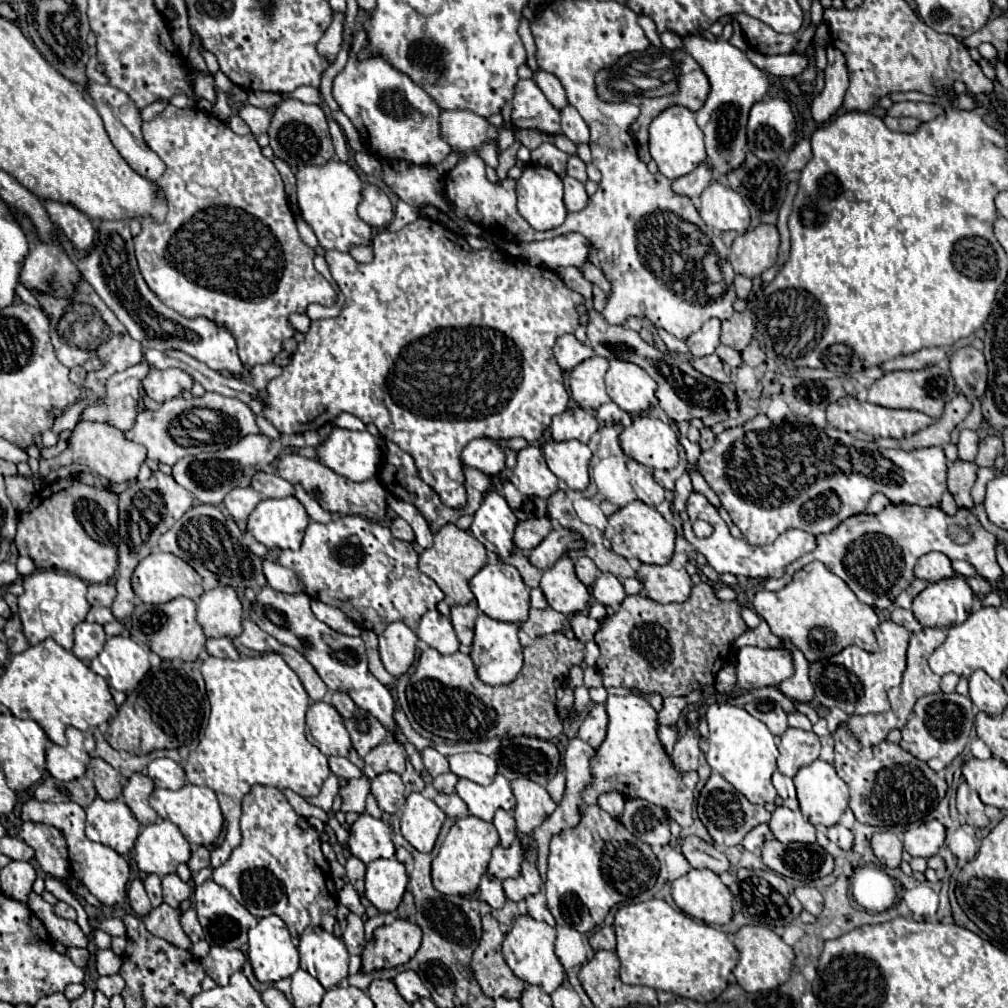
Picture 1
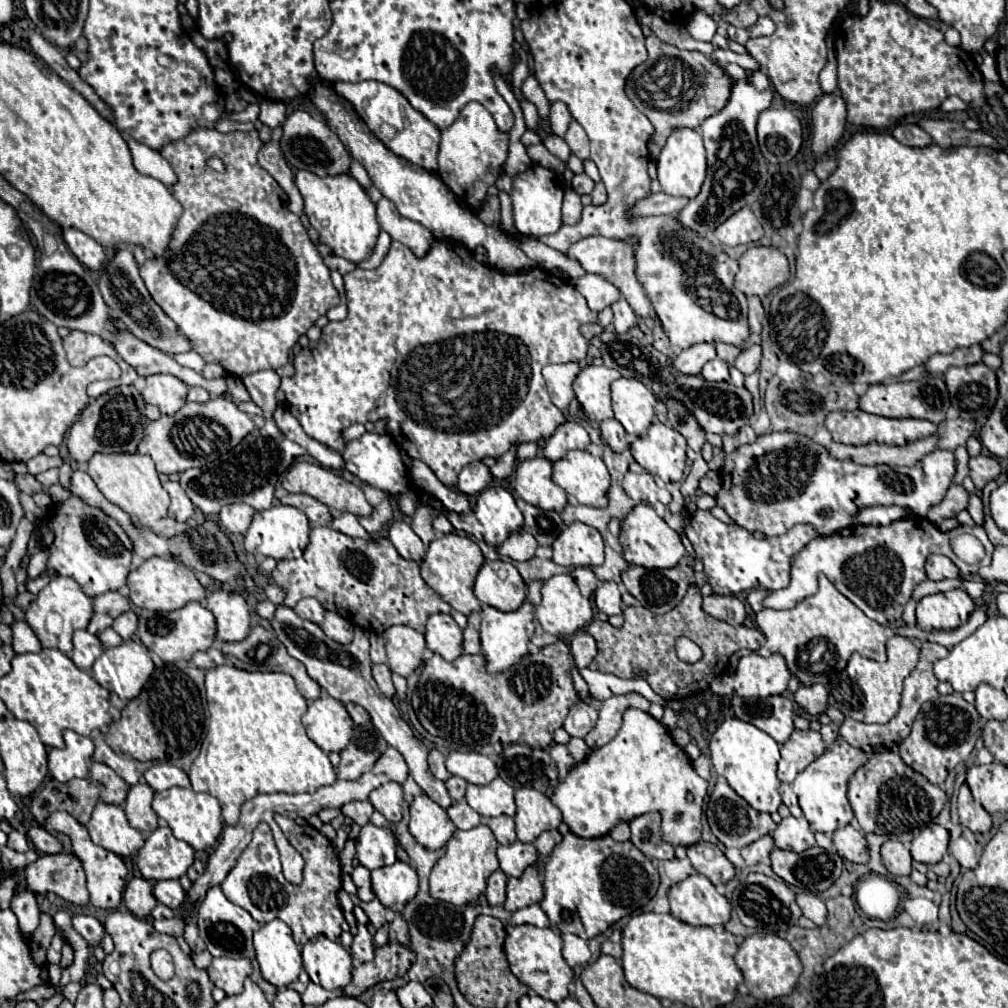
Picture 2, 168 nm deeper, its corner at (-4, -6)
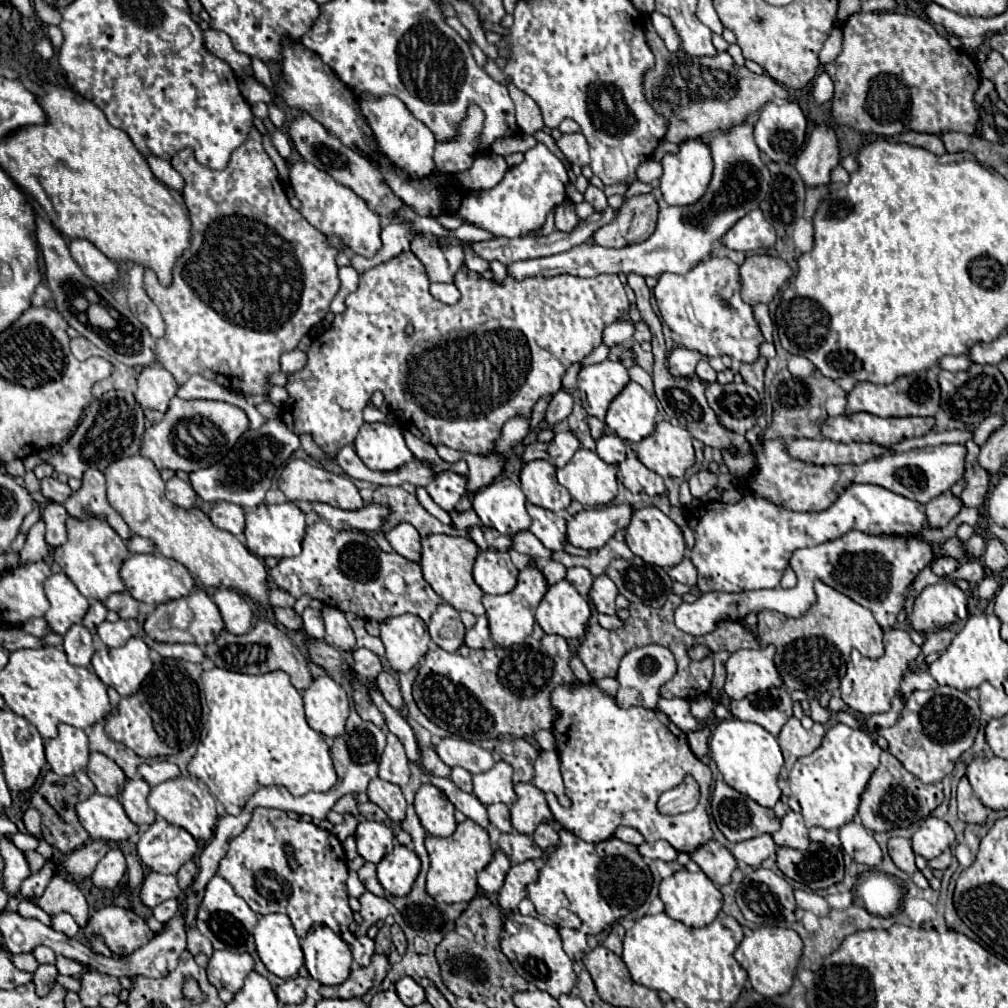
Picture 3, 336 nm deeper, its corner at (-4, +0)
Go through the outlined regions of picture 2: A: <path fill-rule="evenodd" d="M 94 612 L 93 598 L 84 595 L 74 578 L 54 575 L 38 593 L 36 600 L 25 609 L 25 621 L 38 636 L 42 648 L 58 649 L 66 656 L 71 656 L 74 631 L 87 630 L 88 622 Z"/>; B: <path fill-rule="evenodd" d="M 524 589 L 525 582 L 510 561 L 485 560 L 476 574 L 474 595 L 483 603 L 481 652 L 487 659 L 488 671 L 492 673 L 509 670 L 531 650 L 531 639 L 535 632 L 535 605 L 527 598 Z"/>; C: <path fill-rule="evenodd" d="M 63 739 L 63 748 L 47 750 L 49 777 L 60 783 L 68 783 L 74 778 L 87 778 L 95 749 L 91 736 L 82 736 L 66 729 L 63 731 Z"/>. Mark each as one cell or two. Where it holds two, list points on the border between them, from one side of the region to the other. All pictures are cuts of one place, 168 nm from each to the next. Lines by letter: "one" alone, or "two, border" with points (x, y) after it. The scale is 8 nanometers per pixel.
A: one
B: two, border (526, 597), (515, 609), (499, 609), (490, 604), (483, 604)
C: one

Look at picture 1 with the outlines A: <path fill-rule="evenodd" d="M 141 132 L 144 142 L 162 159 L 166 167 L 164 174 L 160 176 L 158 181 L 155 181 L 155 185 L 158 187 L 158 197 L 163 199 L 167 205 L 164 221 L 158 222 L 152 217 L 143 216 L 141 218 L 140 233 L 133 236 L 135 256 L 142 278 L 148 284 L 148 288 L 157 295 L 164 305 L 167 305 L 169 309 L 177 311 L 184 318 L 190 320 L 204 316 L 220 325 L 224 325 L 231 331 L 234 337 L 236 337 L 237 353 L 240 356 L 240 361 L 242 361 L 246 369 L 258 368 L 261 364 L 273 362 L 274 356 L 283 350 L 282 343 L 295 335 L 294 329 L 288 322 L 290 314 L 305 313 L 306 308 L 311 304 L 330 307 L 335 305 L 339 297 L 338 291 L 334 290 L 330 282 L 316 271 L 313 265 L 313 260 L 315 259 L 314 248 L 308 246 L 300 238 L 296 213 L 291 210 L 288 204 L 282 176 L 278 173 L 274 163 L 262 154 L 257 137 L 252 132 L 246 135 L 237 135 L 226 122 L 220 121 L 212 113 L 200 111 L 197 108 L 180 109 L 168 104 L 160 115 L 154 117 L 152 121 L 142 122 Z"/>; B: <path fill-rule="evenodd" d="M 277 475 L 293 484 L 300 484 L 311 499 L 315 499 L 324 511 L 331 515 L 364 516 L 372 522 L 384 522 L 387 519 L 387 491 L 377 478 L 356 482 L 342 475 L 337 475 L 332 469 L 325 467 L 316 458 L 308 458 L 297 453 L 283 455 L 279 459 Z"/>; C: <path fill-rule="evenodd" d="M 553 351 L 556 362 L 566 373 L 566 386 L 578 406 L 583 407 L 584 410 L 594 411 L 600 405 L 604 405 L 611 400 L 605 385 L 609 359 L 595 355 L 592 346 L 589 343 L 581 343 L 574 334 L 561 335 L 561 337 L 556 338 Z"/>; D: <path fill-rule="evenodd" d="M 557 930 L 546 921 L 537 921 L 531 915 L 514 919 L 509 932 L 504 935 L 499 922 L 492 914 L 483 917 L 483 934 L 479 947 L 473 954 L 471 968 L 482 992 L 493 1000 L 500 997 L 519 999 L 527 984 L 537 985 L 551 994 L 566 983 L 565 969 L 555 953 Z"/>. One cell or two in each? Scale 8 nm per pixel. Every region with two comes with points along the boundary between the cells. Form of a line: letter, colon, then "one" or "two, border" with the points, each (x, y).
A: one
B: one
C: two, border (594, 353), (573, 366), (566, 373)
D: two, border (505, 935), (501, 944), (502, 956), (507, 966), (526, 984)

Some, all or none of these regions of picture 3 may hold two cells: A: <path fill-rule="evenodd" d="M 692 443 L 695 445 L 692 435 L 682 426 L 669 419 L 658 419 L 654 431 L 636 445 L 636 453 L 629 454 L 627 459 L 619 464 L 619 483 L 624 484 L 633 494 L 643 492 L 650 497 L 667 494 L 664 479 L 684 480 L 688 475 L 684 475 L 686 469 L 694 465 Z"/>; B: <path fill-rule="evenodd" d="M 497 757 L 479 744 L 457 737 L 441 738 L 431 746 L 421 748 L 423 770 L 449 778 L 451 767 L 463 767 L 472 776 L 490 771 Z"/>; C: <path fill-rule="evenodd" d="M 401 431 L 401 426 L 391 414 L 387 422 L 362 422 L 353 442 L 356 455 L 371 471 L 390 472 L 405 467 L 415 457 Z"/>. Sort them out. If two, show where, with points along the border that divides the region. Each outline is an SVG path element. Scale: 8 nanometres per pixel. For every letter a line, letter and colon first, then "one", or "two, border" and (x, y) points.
A: two, border (633, 454), (644, 465), (664, 478)
B: two, border (434, 744), (434, 750), (439, 758), (450, 767)
C: one

